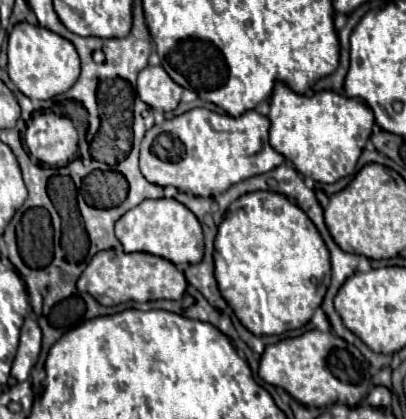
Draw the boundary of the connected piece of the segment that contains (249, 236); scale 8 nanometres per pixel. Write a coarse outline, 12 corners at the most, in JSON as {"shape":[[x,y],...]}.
{"shape":[[279,192],[231,202],[221,296],[255,336],[305,326],[331,272]]}

